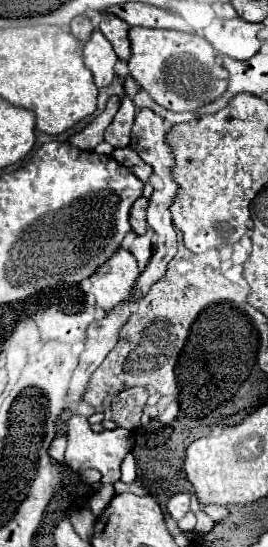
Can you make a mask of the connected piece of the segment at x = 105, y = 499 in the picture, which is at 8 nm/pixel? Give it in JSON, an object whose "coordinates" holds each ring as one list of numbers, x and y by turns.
{"coordinates":[[73,415,67,421,67,451,65,451,65,463,69,463,69,469,73,471,85,471,85,469,97,469,101,473,101,487,99,493,89,501,89,511,99,515,111,501,113,497,113,483,121,479,121,461,127,455,127,451,133,447,133,433,127,429,113,429,113,431,101,431,95,433,91,431,91,425,87,417,83,415]]}

